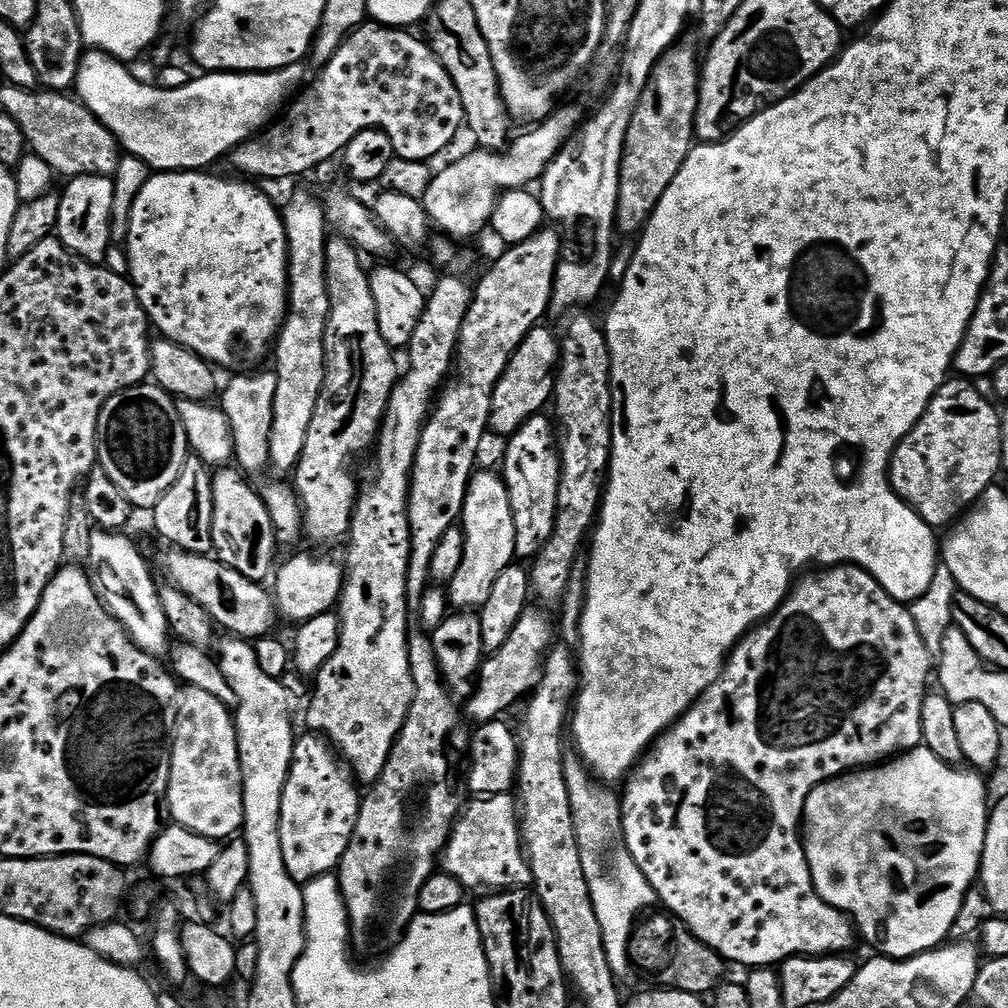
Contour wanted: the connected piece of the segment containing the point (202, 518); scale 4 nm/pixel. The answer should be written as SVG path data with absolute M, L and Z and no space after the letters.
M189 455L182 466L182 474L178 474L174 486L162 494L151 516L156 523L157 534L169 540L168 544L173 549L209 555L212 552L212 476L209 465L202 463L199 456Z

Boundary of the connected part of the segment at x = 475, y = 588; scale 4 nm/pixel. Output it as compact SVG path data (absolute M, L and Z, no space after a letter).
M473 471L468 481L468 493L464 499L462 527L464 530L464 553L458 574L448 581L446 591L451 607L456 610L479 610L483 608L498 574L517 559L514 546L514 516L506 494L503 479L492 472Z

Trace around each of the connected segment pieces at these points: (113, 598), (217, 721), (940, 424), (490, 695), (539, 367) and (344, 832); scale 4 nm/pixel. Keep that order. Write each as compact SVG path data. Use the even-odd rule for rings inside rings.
M120 530L93 531L86 568L92 577L92 584L100 593L104 607L128 631L129 638L146 654L160 658L170 648L170 629L162 610L160 588L152 577L139 546L124 535L128 534Z
M185 687L180 693L176 722L172 730L172 761L166 797L167 815L169 812L175 823L181 824L186 830L194 830L194 834L202 834L211 840L224 842L235 837L244 827L243 793L233 713L227 707L218 706L216 699L206 694L206 690Z
M949 378L944 381L944 385L936 391L936 396L928 404L928 409L922 414L922 418L912 427L910 434L906 434L906 438L902 438L902 442L895 450L892 451L892 462L890 465L890 479L892 488L896 491L904 501L913 508L913 510L926 521L933 530L943 529L945 526L951 525L953 521L964 515L980 495L987 488L993 487L996 475L1002 471L1000 463L1000 412L997 405L991 399L978 394L978 390L972 382L964 378Z
M529 606L524 609L524 612L518 618L518 622L514 622L514 630L510 630L510 638L506 638L506 642L502 642L502 646L496 651L491 653L481 663L480 671L475 677L474 685L476 684L476 689L472 692L472 697L468 700L468 712L466 708L466 716L475 722L487 722L500 717L505 714L504 711L511 706L515 700L521 698L521 700L535 689L541 675L542 669L544 667L545 659L553 647L554 641L552 641L552 636L554 640L554 624L548 621L548 616L539 607Z
M545 326L531 328L518 350L510 358L502 378L497 382L492 399L490 428L501 438L516 432L531 416L537 415L544 403L551 401L556 387L556 370L560 358L560 342L555 331Z
M307 734L295 741L292 746L290 774L282 790L282 814L280 815L280 838L282 862L290 878L303 886L314 878L335 873L340 866L340 859L346 854L346 846L352 837L354 826L358 822L361 789L351 771L342 763L341 757L319 734Z

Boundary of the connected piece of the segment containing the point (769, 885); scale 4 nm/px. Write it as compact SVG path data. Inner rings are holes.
M855 566L839 567L840 568L832 568L829 572L820 572L824 570L809 571L807 574L801 575L799 579L793 583L787 600L785 600L767 620L757 624L756 627L732 649L724 667L720 669L717 679L692 703L692 707L689 708L668 731L656 737L655 743L640 757L636 767L632 769L630 775L623 781L624 796L622 792L622 795L619 797L622 843L627 846L630 858L634 858L638 870L642 870L642 874L646 874L646 882L650 882L650 886L656 892L657 901L659 901L661 905L664 903L665 906L669 908L665 909L667 909L679 923L690 929L703 944L710 946L718 955L724 957L725 961L732 963L733 960L736 964L745 964L745 969L748 970L779 966L791 958L791 956L831 956L833 954L844 954L849 951L847 948L851 946L852 936L854 937L854 925L851 919L834 906L827 904L816 892L816 887L812 881L810 866L808 865L808 859L804 853L804 845L802 843L804 803L808 795L810 795L818 785L823 784L825 780L831 780L833 776L845 775L849 770L860 770L865 766L875 766L887 761L889 758L895 757L897 753L903 754L910 752L913 748L921 747L922 744L921 702L926 694L926 689L929 687L929 685L927 686L928 676L930 680L930 669L934 664L933 657L928 653L926 642L923 641L922 635L920 635L918 626L915 625L909 609L905 607L901 601L895 600L890 594L886 594L886 590L882 590L882 586L872 575L866 570Z

